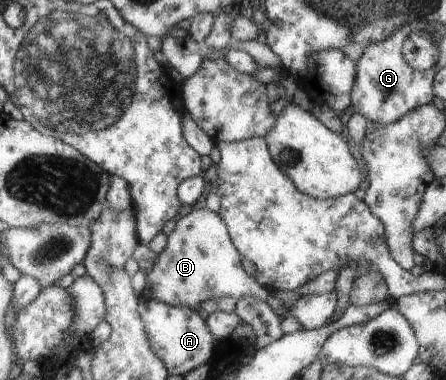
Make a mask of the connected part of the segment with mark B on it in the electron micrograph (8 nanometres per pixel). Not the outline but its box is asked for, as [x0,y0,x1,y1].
[143,208,269,311]

